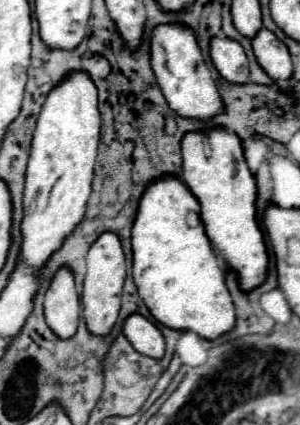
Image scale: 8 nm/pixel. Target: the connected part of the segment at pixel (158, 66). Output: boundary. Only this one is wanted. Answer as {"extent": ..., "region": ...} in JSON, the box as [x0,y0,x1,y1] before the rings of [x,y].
{"extent":[151,23,223,119],"region":[[[167,23],[157,25],[151,31],[151,69],[157,77],[157,85],[161,87],[169,107],[181,117],[193,119],[211,119],[213,115],[223,111],[221,97],[217,93],[215,81],[205,65],[197,39],[189,27],[183,23]]]}

